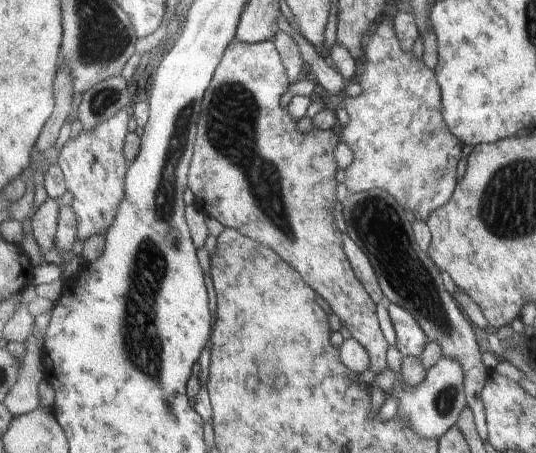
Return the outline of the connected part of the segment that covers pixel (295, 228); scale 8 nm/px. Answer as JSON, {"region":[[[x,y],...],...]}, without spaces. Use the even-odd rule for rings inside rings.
{"region":[[[236,38],[230,47],[226,50],[226,55],[219,65],[217,76],[215,76],[215,84],[210,86],[211,92],[207,91],[206,99],[204,100],[204,107],[202,115],[200,116],[200,123],[198,126],[198,142],[196,143],[196,153],[192,160],[190,168],[190,189],[195,194],[196,204],[206,210],[207,215],[219,220],[225,227],[236,228],[245,236],[259,241],[261,244],[274,248],[283,258],[295,267],[319,294],[326,306],[334,311],[343,322],[343,324],[350,330],[353,338],[362,342],[372,356],[372,368],[377,374],[382,373],[387,367],[387,354],[389,354],[389,340],[385,338],[381,324],[379,324],[379,316],[377,316],[377,303],[373,300],[371,293],[367,290],[366,285],[362,280],[359,280],[358,273],[355,272],[354,265],[350,261],[350,256],[347,254],[342,228],[337,224],[336,208],[339,207],[340,200],[338,199],[338,190],[340,183],[337,181],[337,174],[341,168],[336,152],[338,146],[342,143],[339,134],[333,131],[326,131],[323,129],[314,128],[309,133],[303,133],[299,130],[299,120],[291,112],[290,107],[281,104],[283,94],[289,90],[292,80],[290,73],[287,70],[286,64],[283,62],[282,53],[279,52],[274,41],[265,41],[262,43],[247,43],[239,38]]]}

